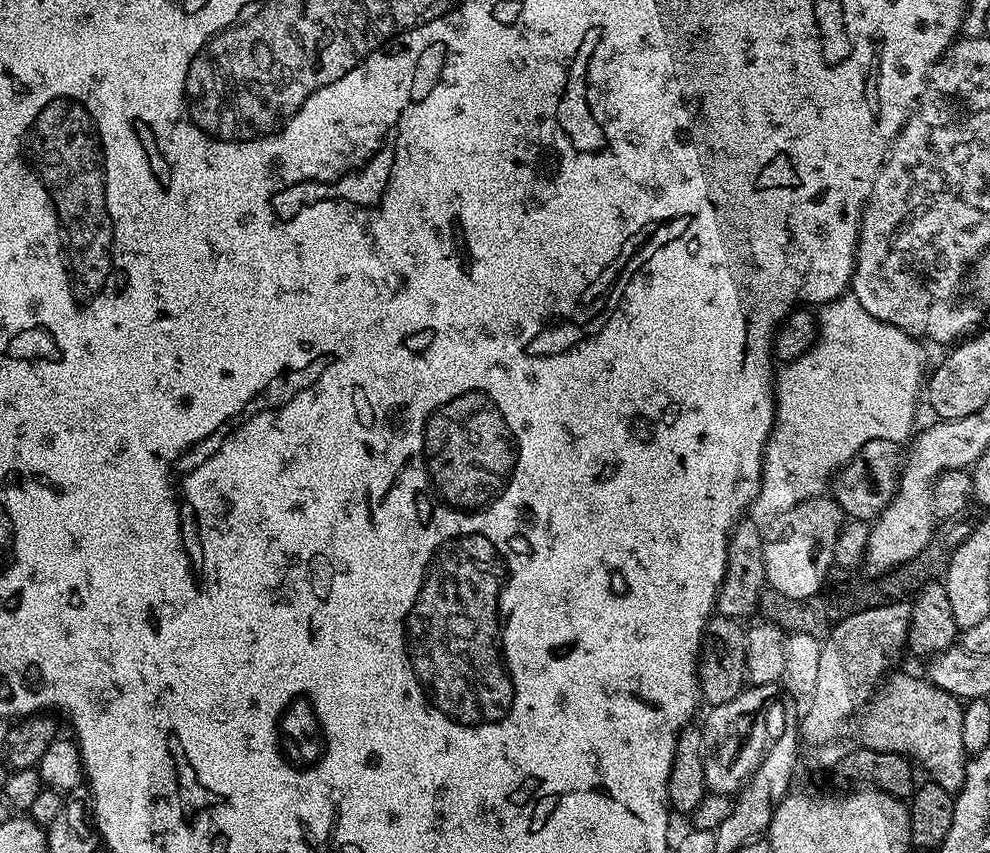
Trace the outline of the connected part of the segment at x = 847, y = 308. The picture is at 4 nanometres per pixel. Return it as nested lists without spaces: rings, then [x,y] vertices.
[[[851,294],[839,296],[819,309],[818,335],[812,349],[796,360],[787,361],[774,376],[776,424],[764,446],[760,495],[750,509],[754,523],[763,525],[798,502],[825,495],[836,473],[859,454],[866,442],[874,442],[874,438],[904,442],[913,435],[916,403],[919,400],[921,403],[929,367],[928,356],[920,344],[923,343],[917,337],[898,330],[898,326],[868,314],[862,302]]]

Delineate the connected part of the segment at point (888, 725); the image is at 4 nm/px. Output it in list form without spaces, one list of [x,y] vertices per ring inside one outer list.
[[[892,674],[883,681],[874,699],[867,705],[868,716],[861,715],[860,740],[873,752],[907,754],[929,772],[931,783],[953,794],[964,786],[966,753],[962,744],[961,701],[935,688],[927,679]]]

